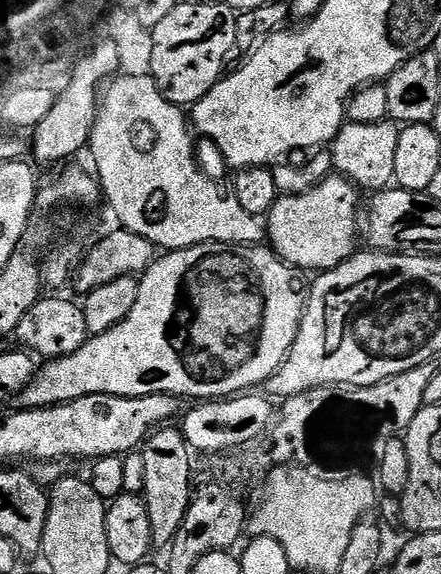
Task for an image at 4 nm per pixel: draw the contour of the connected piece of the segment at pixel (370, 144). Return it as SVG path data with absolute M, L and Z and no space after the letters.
M389 118L379 123L351 123L346 121L328 147L333 170L341 178L349 179L355 187L363 192L377 193L387 190L394 183L396 145L399 141L399 124Z

